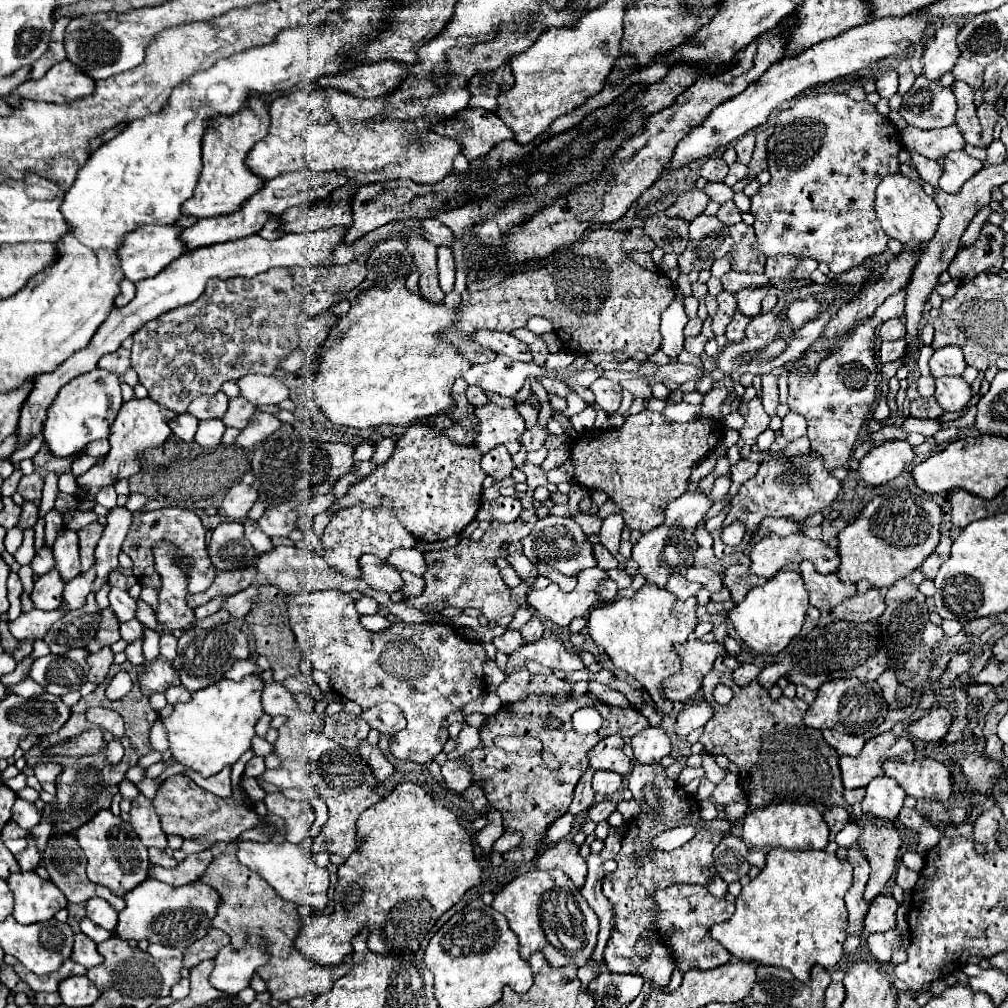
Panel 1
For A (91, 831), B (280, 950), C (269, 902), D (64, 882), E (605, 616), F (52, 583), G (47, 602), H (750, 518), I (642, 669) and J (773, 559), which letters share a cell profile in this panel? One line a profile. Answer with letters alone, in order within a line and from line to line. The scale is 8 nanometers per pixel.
A
B C
D
E I
F G
H
J

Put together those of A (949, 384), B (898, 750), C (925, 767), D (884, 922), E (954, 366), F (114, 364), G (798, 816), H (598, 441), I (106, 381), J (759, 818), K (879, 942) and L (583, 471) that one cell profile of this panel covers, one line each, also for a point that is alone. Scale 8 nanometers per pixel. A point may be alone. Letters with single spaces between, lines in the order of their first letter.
A
B
C
D
E
F
G J
H L
I
K

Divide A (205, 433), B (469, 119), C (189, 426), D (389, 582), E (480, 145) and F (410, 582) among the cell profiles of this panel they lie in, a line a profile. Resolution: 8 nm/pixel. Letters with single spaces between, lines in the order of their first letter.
A
B E
C
D
F

